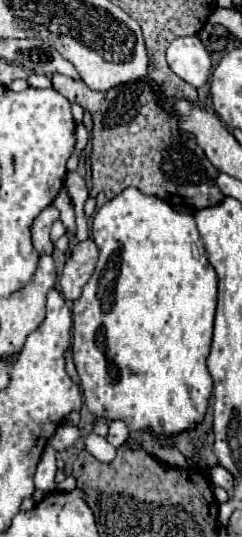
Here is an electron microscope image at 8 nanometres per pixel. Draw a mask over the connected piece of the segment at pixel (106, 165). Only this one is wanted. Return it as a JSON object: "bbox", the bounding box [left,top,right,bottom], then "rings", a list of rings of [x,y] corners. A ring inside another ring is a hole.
{"bbox":[51,75,223,211],"rings":[[[53,75],[51,85],[71,103],[79,103],[93,115],[93,185],[103,191],[107,199],[113,199],[127,187],[135,187],[145,195],[163,199],[175,209],[191,207],[199,211],[205,207],[215,207],[223,201],[223,193],[215,183],[219,171],[209,163],[193,135],[177,131],[177,121],[157,107],[155,97],[145,83],[127,83],[107,93],[99,93],[89,89],[83,81]]]}

